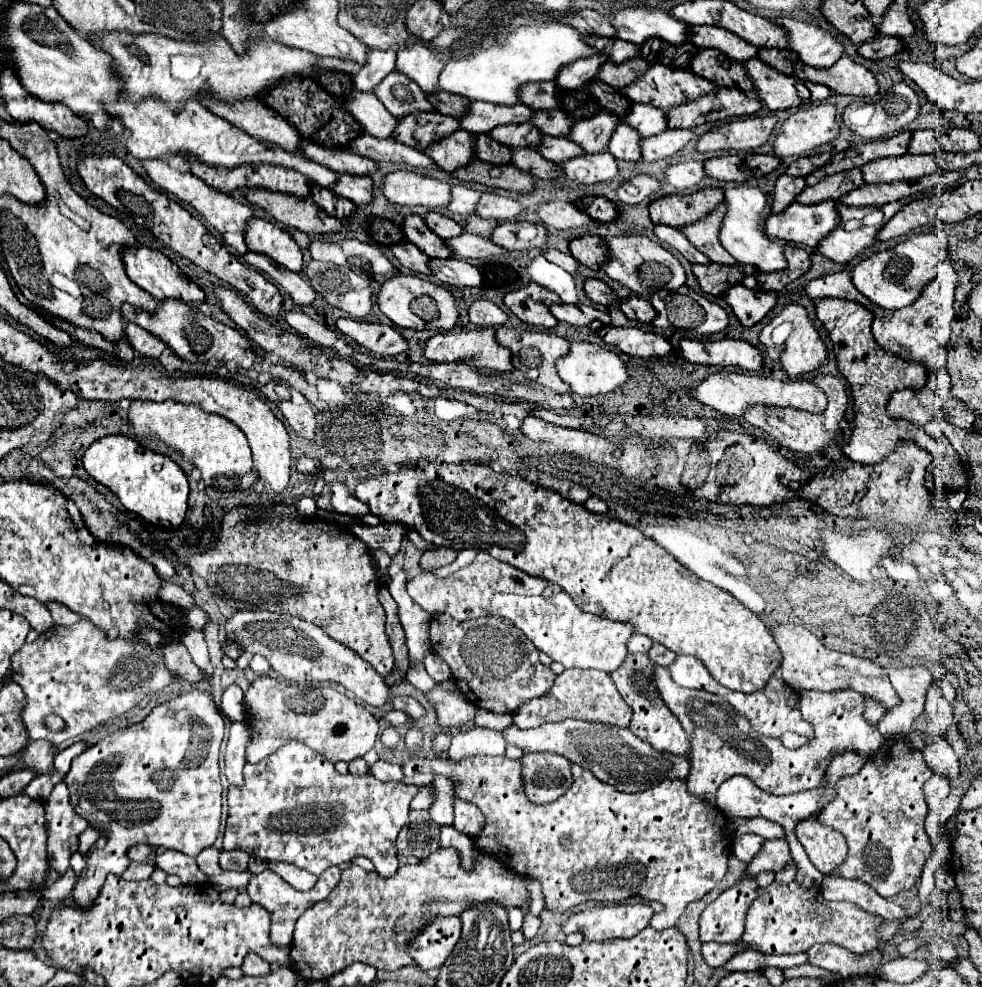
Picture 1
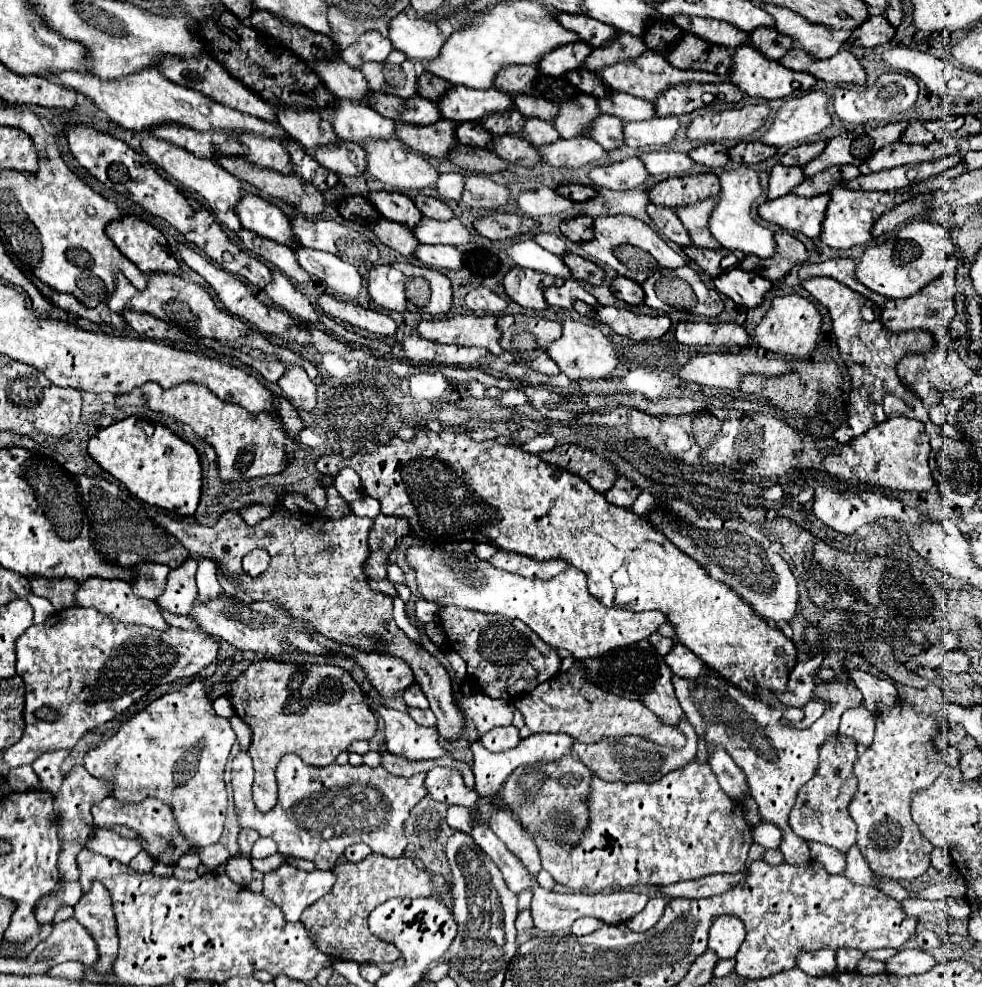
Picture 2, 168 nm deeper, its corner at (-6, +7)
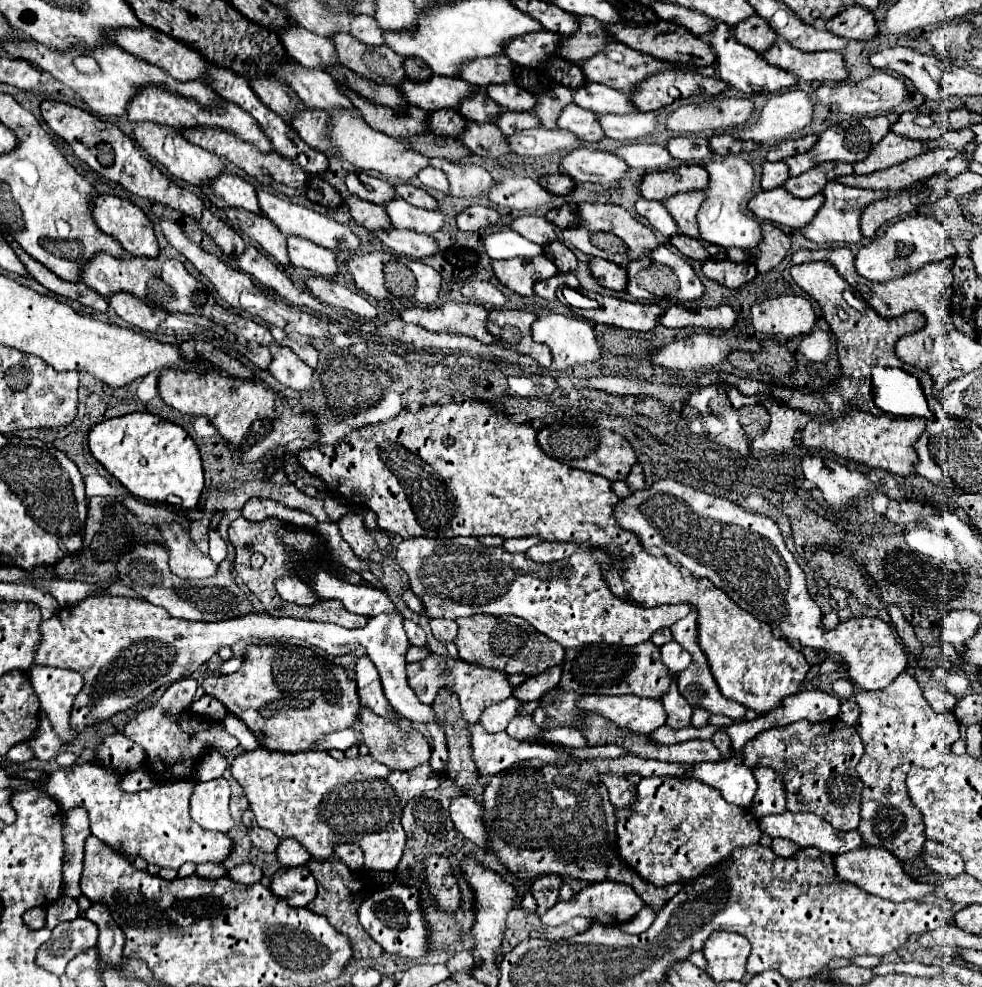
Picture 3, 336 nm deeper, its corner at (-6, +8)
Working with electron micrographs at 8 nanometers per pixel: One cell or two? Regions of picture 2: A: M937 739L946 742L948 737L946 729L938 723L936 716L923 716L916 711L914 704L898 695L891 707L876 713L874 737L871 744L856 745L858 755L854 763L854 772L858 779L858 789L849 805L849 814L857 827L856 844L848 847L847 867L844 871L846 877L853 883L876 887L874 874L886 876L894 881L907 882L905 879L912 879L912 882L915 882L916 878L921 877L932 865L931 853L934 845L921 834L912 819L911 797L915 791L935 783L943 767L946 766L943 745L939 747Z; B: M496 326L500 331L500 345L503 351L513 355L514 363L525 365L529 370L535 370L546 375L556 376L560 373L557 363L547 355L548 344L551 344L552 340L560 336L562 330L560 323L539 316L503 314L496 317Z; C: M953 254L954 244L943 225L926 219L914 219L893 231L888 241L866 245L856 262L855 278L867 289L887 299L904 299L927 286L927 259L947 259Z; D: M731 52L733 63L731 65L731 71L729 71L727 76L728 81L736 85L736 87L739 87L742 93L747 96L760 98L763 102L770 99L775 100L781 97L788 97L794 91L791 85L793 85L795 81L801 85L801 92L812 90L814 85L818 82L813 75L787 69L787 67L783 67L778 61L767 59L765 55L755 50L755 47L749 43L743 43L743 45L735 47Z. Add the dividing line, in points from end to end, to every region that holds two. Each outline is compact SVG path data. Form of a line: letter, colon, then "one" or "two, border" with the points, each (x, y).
A: two, border (856, 844), (865, 859), (874, 873)
B: one
C: one
D: one

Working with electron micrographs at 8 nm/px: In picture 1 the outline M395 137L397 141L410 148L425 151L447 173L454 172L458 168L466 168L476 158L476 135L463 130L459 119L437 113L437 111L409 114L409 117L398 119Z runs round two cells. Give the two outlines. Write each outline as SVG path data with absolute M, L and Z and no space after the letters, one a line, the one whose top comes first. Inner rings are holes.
M437 113L409 114L398 119L395 137L410 148L424 151L441 138L448 138L461 130L459 119Z
M457 130L448 138L441 138L424 150L444 172L451 173L466 168L475 157L476 135L467 130Z

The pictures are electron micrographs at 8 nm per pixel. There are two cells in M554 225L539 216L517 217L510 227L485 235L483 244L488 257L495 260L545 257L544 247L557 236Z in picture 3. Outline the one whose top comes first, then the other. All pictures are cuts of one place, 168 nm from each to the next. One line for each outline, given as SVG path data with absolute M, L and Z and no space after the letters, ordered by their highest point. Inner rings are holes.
M526 216L517 217L510 224L510 228L521 234L523 238L535 242L539 246L547 246L557 239L554 225L547 221L546 218L539 216Z
M502 227L491 234L485 235L484 251L488 257L495 260L510 260L510 258L545 257L544 246L539 246L510 227Z

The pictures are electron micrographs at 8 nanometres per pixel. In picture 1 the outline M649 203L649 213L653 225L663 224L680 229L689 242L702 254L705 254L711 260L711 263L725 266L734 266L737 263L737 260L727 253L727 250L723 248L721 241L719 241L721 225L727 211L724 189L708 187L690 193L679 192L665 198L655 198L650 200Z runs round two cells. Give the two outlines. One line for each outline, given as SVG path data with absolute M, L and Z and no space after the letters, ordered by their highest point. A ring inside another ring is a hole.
M708 187L650 200L649 213L653 225L663 224L680 229L703 220L723 201L724 189Z
M723 201L707 214L706 218L694 224L688 224L680 230L697 250L711 260L711 263L734 266L737 260L727 253L719 241L719 233L726 211L727 204Z

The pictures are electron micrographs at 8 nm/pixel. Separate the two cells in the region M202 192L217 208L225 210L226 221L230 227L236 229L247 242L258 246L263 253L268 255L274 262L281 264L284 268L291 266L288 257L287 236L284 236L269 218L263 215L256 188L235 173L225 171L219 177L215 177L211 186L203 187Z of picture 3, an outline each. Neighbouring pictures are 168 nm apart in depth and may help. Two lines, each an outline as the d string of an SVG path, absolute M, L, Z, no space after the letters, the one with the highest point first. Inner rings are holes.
M225 171L215 177L211 186L203 187L202 192L217 208L240 208L263 215L256 188L235 173Z
M227 208L225 214L228 225L236 229L247 242L258 246L284 268L292 265L287 251L288 237L269 218L240 208Z

